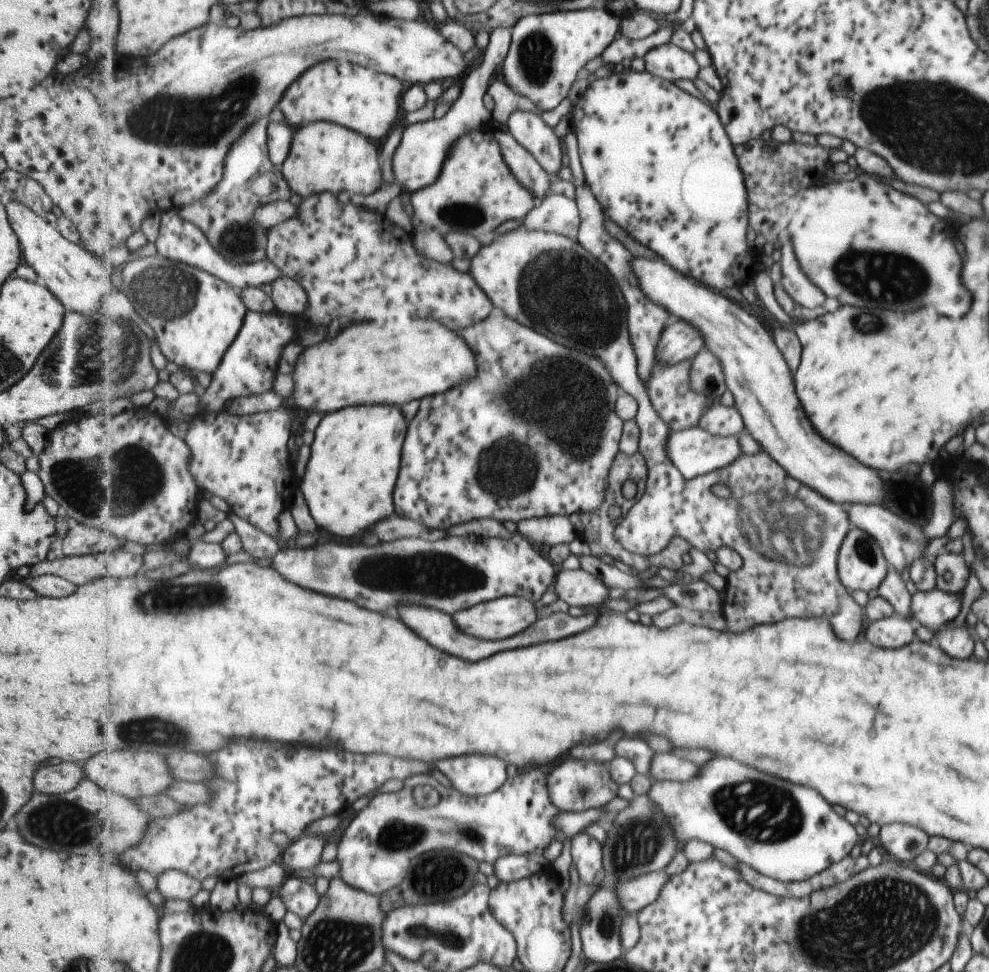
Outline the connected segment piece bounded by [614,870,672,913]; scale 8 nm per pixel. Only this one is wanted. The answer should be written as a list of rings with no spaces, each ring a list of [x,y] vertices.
[[[651,871],[629,880],[617,881],[614,888],[625,912],[639,913],[655,902],[671,877],[663,871]]]

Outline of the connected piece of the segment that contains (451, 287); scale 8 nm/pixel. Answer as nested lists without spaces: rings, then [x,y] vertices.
[[[325,192],[323,196],[317,196],[317,198],[311,196],[307,199],[307,202],[305,200],[301,202],[299,208],[301,208],[301,212],[296,217],[276,224],[269,229],[267,252],[268,259],[274,262],[284,272],[285,276],[299,281],[306,287],[308,298],[311,300],[309,302],[307,316],[309,316],[309,320],[313,324],[329,324],[335,318],[345,318],[345,320],[371,320],[371,318],[377,318],[377,308],[381,310],[383,304],[385,306],[393,306],[395,304],[397,310],[399,308],[401,310],[407,308],[407,312],[413,314],[415,318],[433,318],[435,320],[435,316],[437,316],[439,318],[437,322],[447,322],[447,326],[451,326],[453,330],[467,328],[467,326],[473,326],[475,322],[485,321],[485,318],[491,314],[493,302],[490,298],[487,298],[486,292],[479,286],[478,282],[475,282],[469,274],[457,272],[449,264],[439,264],[439,262],[435,262],[435,259],[427,260],[427,258],[421,258],[419,252],[413,246],[411,236],[405,230],[393,226],[393,222],[389,222],[383,214],[377,214],[377,212],[371,212],[371,210],[363,210],[363,208],[357,208],[353,204],[341,204],[331,192]]]

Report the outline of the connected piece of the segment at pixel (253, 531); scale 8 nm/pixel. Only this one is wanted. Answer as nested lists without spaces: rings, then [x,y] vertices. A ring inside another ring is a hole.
[[[233,510],[228,512],[228,518],[233,521],[233,524],[236,524],[236,531],[241,537],[244,550],[254,558],[261,558],[261,560],[263,558],[273,559],[281,550],[281,546],[279,546],[279,542],[274,536],[259,530],[247,519],[236,515]]]

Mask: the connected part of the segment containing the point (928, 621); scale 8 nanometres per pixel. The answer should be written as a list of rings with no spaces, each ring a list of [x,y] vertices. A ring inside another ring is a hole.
[[[933,588],[928,591],[916,591],[914,595],[910,595],[910,618],[911,618],[911,624],[913,624],[914,627],[921,626],[930,629],[932,632],[937,631],[939,628],[945,627],[945,624],[953,620],[955,616],[957,616],[957,613],[959,612],[960,602],[958,602],[955,599],[956,594],[961,593],[944,593],[943,591],[940,591],[937,588]]]

